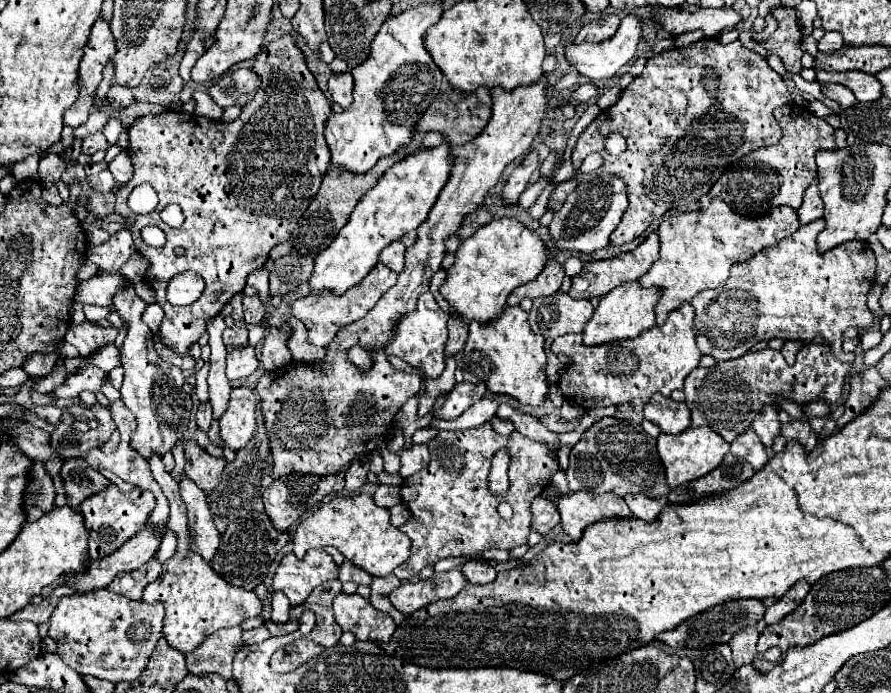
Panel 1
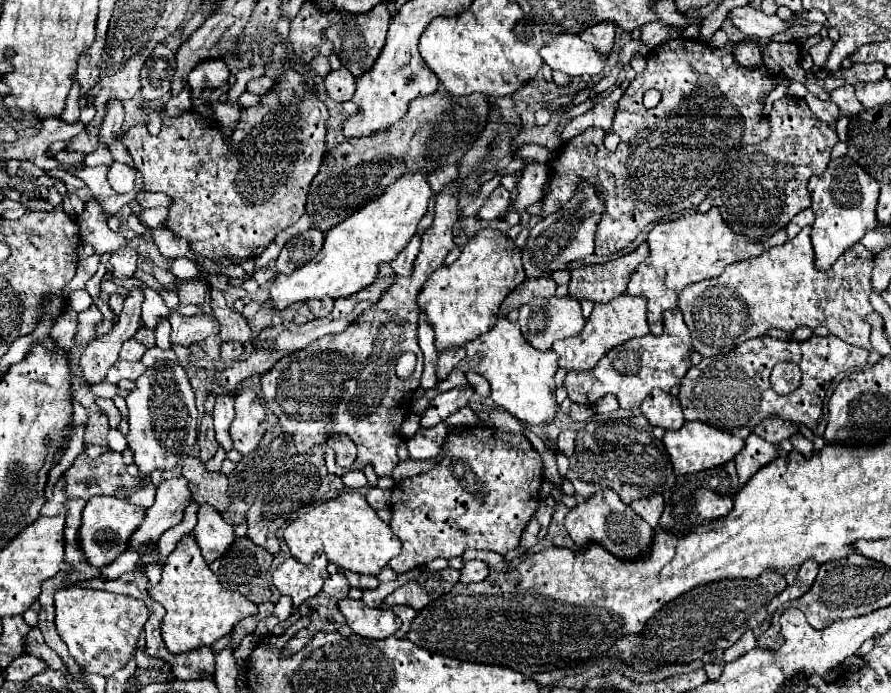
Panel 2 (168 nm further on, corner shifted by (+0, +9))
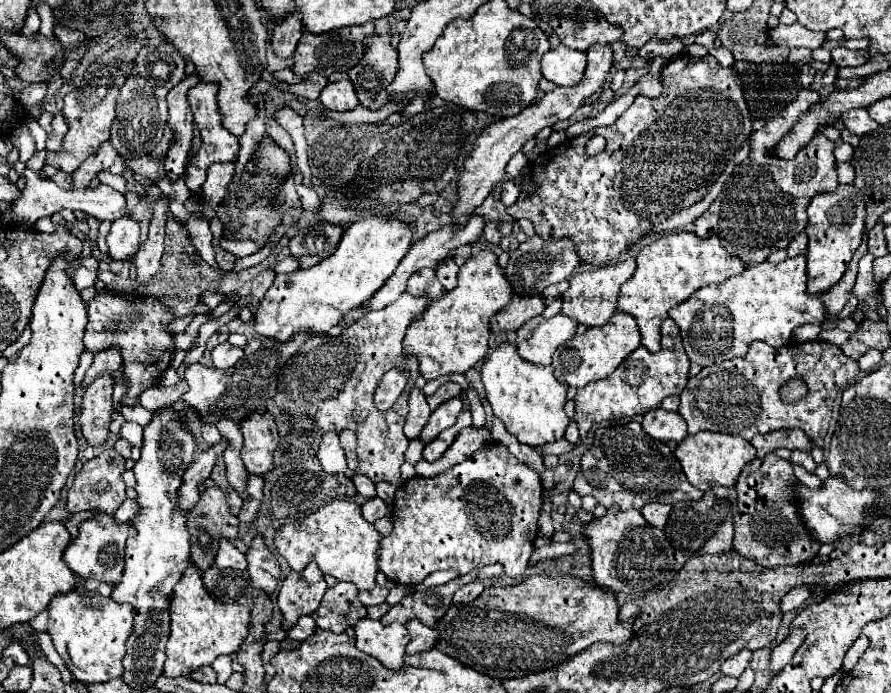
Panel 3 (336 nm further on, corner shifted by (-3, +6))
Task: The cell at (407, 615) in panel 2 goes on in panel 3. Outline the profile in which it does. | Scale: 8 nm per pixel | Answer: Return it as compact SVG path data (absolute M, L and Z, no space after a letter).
M413 619L407 623L407 629L411 633L411 641L407 645L407 655L419 655L423 651L429 651L439 641L439 631L425 627L421 621Z

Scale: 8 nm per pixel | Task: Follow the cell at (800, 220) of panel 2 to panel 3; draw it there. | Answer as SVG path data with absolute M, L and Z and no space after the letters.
M803 231L801 235L797 235L797 237L789 243L789 247L787 247L787 255L789 255L789 257L805 255L805 249L807 249L807 235L805 235L805 231Z

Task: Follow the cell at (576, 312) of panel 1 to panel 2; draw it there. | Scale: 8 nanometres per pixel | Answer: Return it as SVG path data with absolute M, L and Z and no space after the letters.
M552 296L552 298L534 298L532 302L524 304L520 308L520 318L518 318L520 326L522 326L522 334L524 338L538 350L550 350L552 348L552 342L554 340L560 340L560 338L570 338L574 334L578 334L586 320L582 316L582 306L576 298L572 296L564 296L564 298L558 298L558 296Z

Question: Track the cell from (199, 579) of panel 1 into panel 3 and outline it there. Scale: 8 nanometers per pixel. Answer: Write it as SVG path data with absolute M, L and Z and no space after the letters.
M187 567L171 595L171 635L167 641L167 661L163 665L165 677L183 677L205 665L211 665L219 655L235 655L249 635L249 609L243 605L223 605L209 597L203 587L197 567Z

